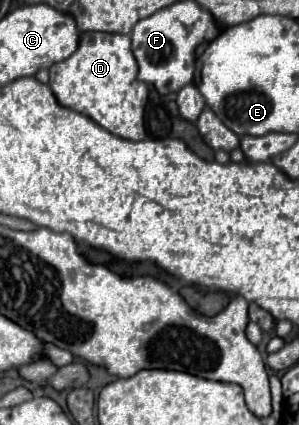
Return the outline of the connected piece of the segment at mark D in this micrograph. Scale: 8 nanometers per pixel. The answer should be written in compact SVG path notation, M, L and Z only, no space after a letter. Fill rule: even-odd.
M84 32L80 38L78 50L64 62L58 62L50 68L50 88L58 100L58 104L72 108L80 114L86 114L96 124L120 136L124 140L144 140L144 106L148 100L148 86L138 80L138 64L130 50L130 36L124 34L100 34L100 32Z

